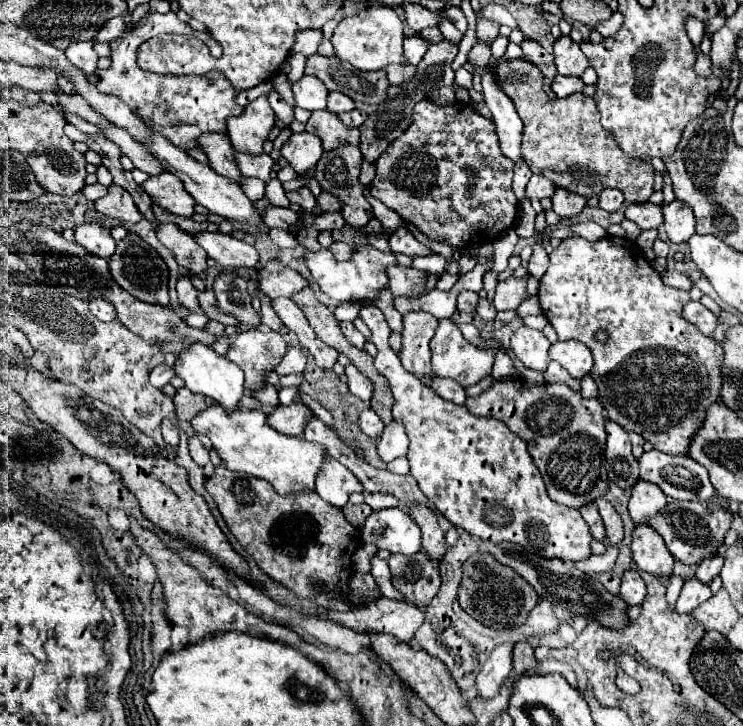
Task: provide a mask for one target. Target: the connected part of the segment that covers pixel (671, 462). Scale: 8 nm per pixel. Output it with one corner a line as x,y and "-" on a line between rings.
651,449
651,451
645,451
639,457
639,469
641,469
641,479
643,481
659,485
661,491
671,499
709,501
713,497
713,493
715,493
715,489
713,489
713,485
709,481
707,469
703,465
699,465
697,461
689,459
689,457
673,457
673,455
667,455
663,451

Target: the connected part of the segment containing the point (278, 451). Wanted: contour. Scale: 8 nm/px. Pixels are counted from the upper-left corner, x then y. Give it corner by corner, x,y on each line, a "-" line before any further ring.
213,405
199,413
191,425
197,433
205,433
219,457
223,459
225,467
231,471
243,471
253,477
265,479
273,485
275,493
281,497
315,491
315,479
319,475
321,465
325,463
325,449
301,437
289,437
271,429
265,421
263,411
235,411
227,415
223,407

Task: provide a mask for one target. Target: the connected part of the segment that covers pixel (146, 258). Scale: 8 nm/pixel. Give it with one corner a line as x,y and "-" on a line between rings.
129,233
123,241
117,243
117,251
115,255
109,259
109,271
111,277
125,289
129,291
133,297
137,297
139,301
145,303
153,303
153,305
163,305
169,307
169,289
167,289
167,265
163,263
163,259
159,257
159,253
147,245
141,237

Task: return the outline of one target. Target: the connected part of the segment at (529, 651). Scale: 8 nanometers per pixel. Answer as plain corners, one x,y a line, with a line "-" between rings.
519,641
513,645
513,673
523,675
527,671
533,671
537,665
533,657
533,647
527,641

